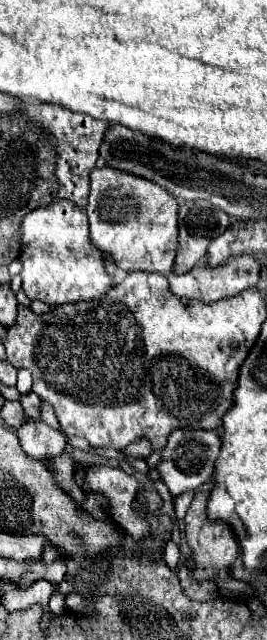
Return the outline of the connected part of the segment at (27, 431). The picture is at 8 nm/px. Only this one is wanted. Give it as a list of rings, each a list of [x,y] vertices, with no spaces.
[[[26,419],[26,423],[16,429],[16,435],[24,453],[28,453],[34,459],[62,455],[66,447],[66,439],[58,431],[48,427],[44,421],[36,419]]]

